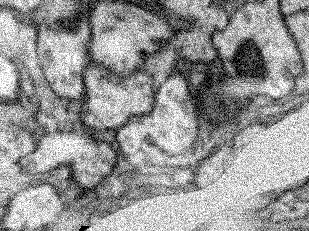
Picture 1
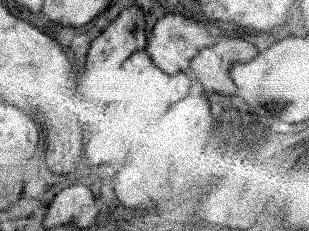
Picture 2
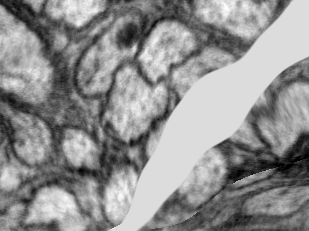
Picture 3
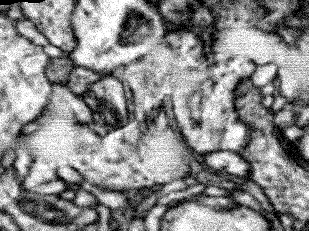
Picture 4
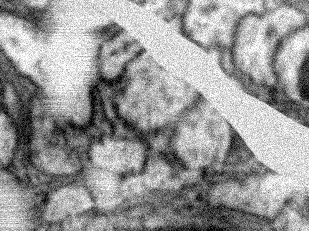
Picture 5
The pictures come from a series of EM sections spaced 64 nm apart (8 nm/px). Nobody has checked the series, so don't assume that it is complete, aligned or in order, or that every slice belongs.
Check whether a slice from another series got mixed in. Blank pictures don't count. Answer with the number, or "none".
4

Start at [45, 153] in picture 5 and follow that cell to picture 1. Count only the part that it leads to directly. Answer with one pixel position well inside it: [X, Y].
[13, 144]

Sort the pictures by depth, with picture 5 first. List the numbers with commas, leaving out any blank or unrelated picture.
5, 2, 3, 1

